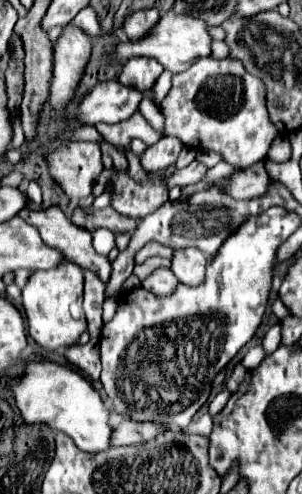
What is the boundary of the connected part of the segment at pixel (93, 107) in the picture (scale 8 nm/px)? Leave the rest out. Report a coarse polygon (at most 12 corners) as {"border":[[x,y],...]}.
{"border":[[120,81],[96,83],[78,103],[82,125],[120,123],[142,93]]}

